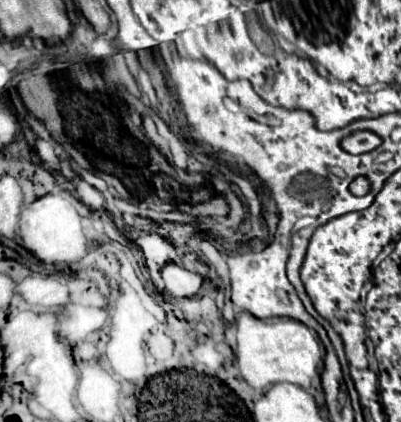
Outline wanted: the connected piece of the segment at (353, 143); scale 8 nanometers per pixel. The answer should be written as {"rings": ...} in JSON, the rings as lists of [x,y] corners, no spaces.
{"rings":[[[356,131],[350,133],[348,137],[342,139],[342,149],[352,153],[352,155],[360,155],[360,153],[368,153],[372,149],[376,149],[382,143],[382,139],[370,131]]]}

